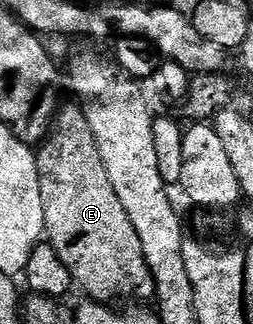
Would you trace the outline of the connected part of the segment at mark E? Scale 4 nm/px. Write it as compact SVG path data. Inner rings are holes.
M62 105L53 119L53 129L49 131L44 142L36 151L38 164L40 195L43 200L43 216L45 217L44 237L49 245L59 252L59 260L67 264L74 283L82 286L97 304L109 304L112 298L138 298L138 303L152 299L155 295L155 280L151 276L151 268L147 268L147 260L143 256L143 244L127 211L123 209L119 196L115 196L115 188L111 188L111 180L107 177L107 168L103 168L103 156L99 156L99 144L95 144L95 132L91 132L91 124L87 124L87 116L80 105Z

